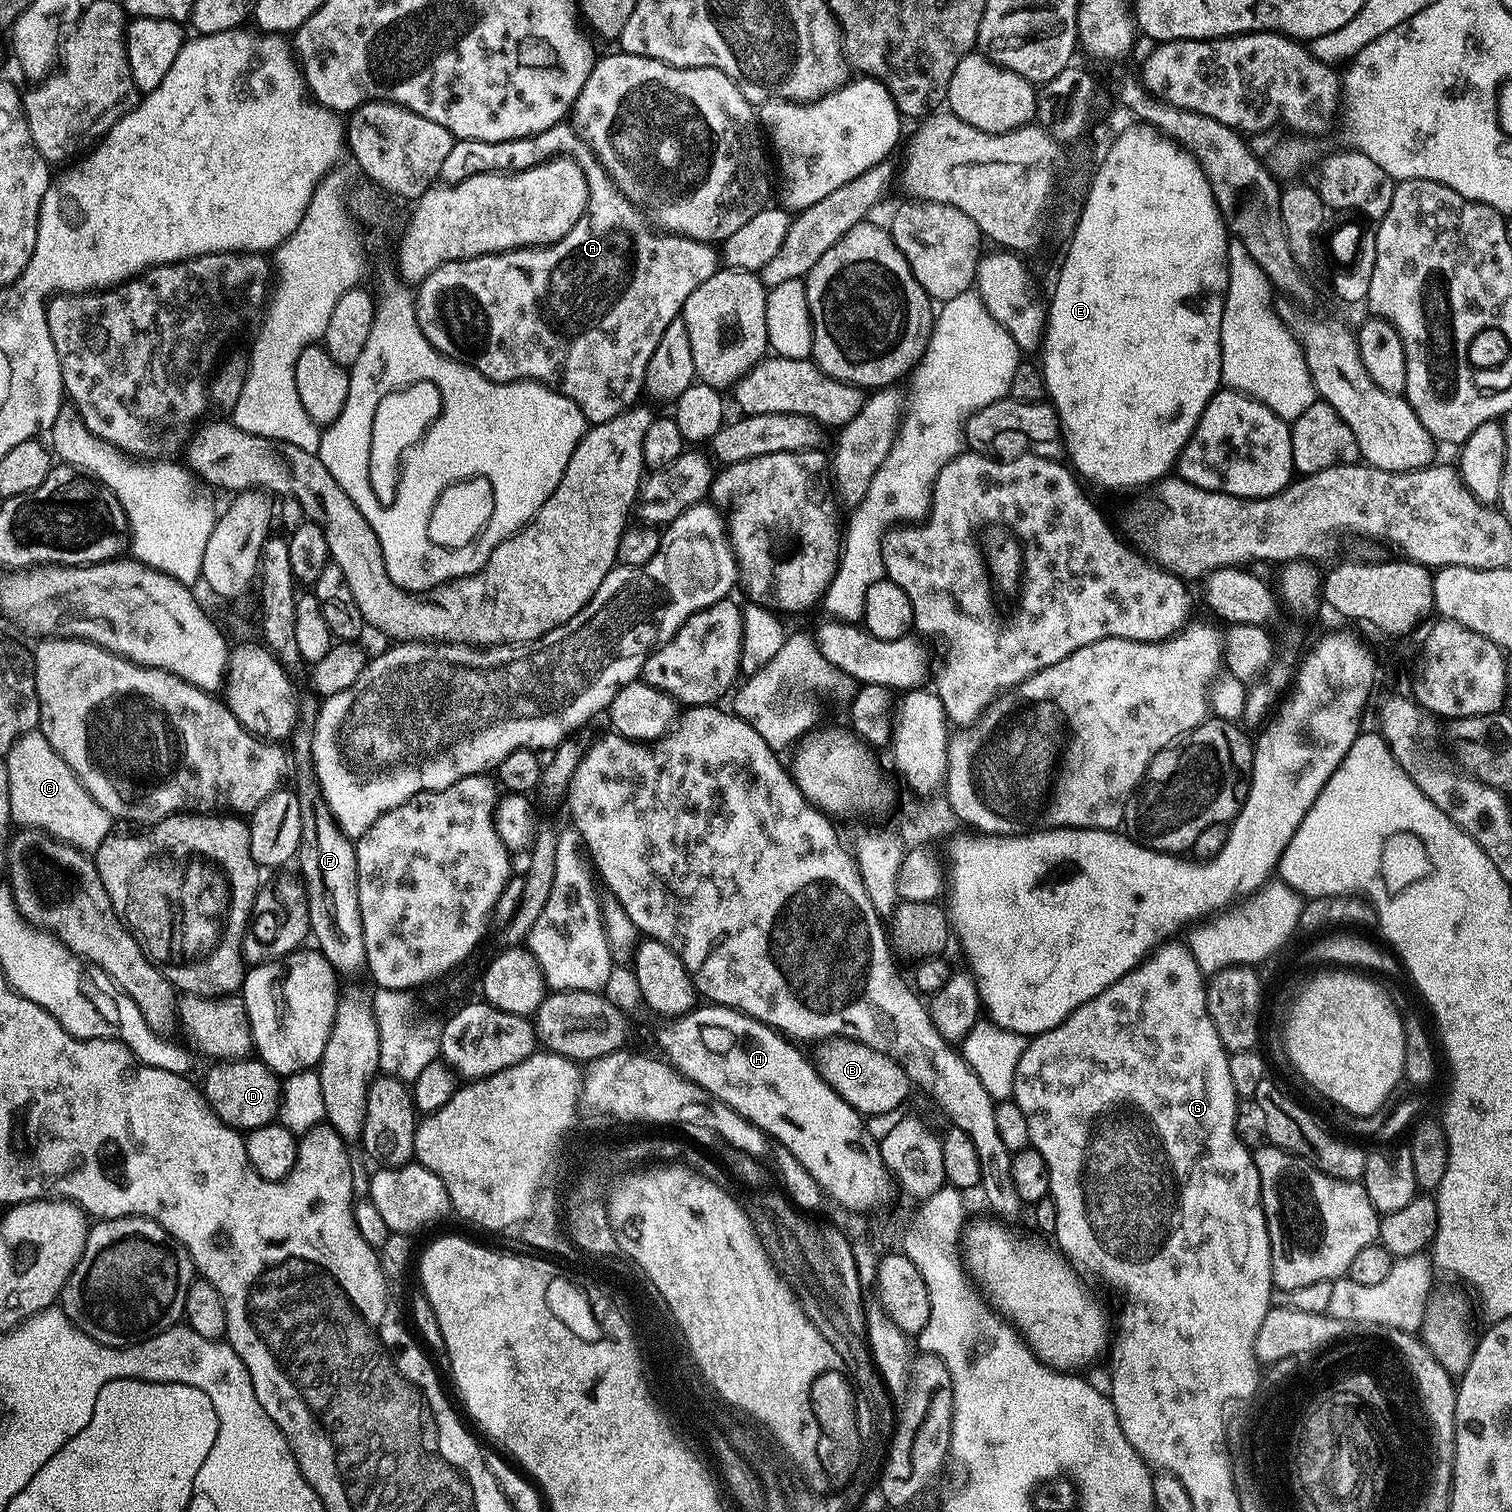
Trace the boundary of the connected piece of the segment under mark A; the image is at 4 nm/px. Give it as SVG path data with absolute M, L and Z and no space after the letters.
M599 171L596 172L587 173L588 211L558 243L522 248L494 256L475 256L473 260L446 262L435 268L425 280L420 281L414 292L416 322L424 337L437 352L441 352L444 357L455 363L466 364L478 370L487 380L497 380L500 384L535 382L545 384L547 388L554 388L576 403L589 425L606 422L639 401L636 399L642 396L646 366L658 342L662 342L662 334L666 334L666 326L670 326L670 322L677 320L683 313L686 298L690 298L694 289L718 271L718 254L717 251L715 254L712 250L711 243L691 240L689 236L657 234L645 223L636 209L613 188L612 181L601 175Z

